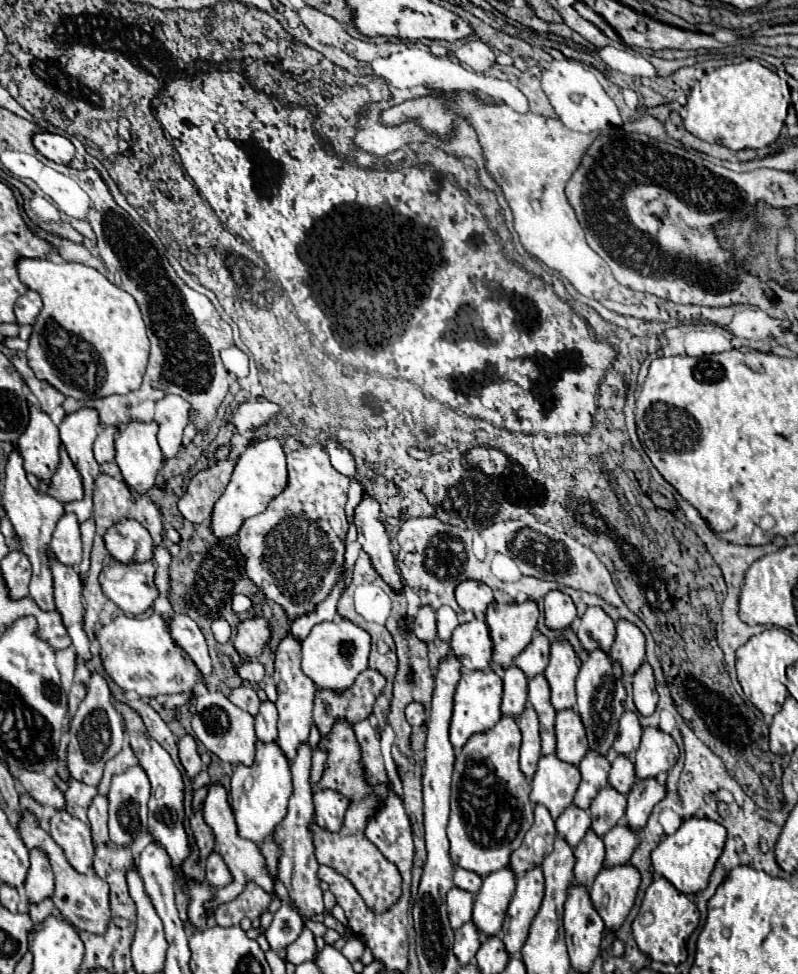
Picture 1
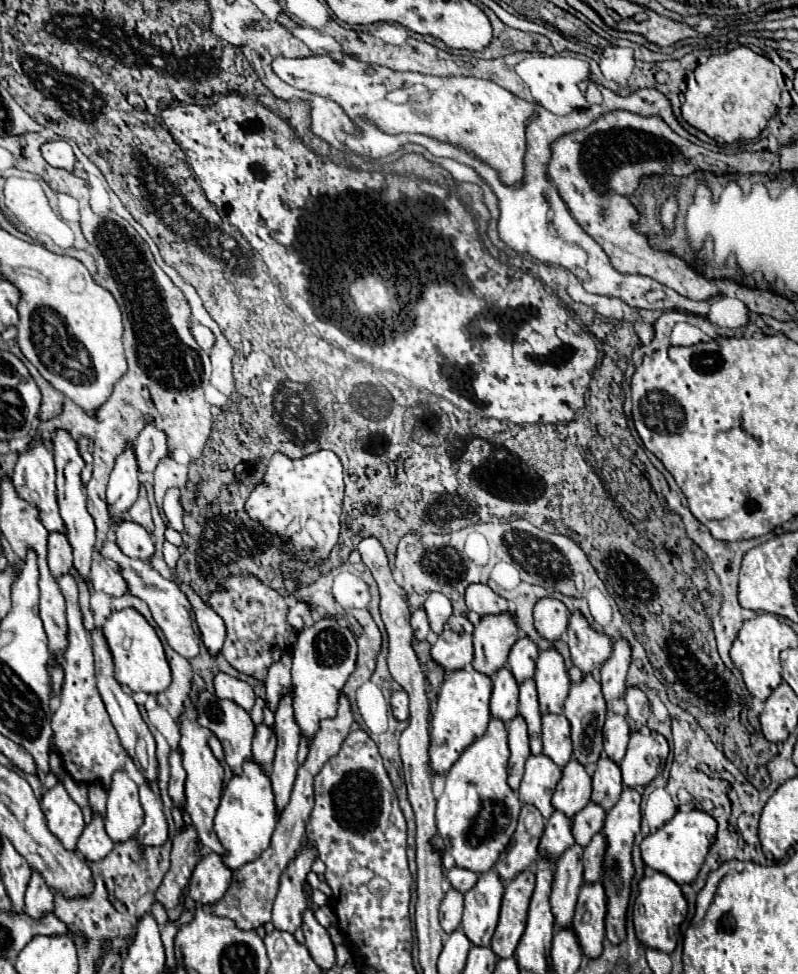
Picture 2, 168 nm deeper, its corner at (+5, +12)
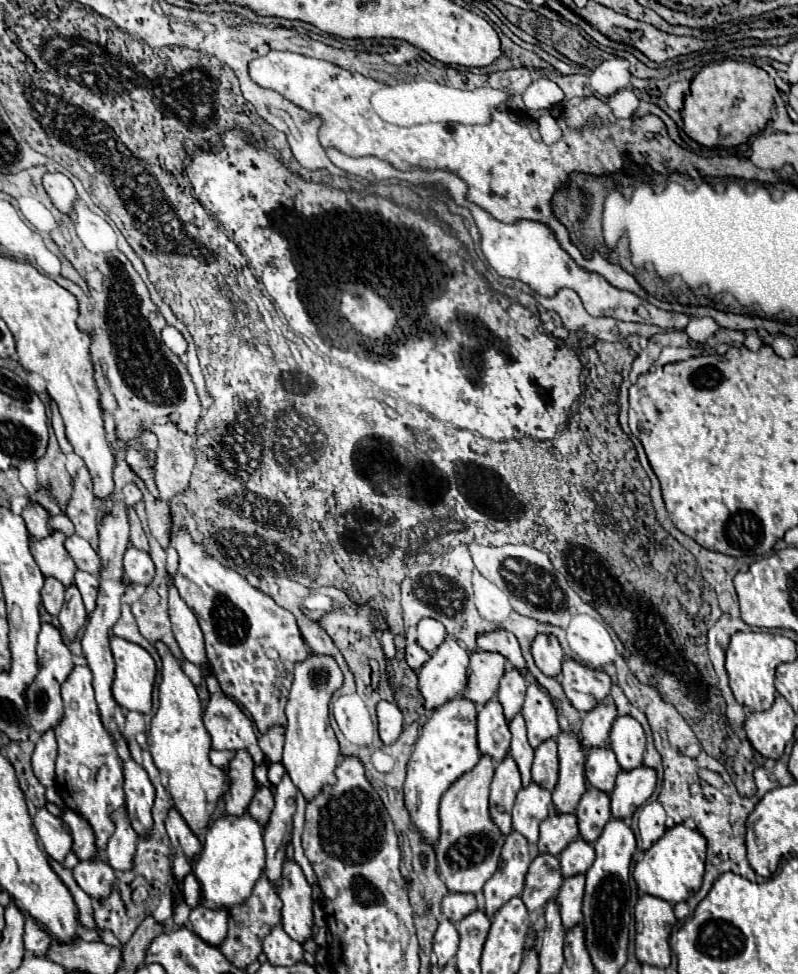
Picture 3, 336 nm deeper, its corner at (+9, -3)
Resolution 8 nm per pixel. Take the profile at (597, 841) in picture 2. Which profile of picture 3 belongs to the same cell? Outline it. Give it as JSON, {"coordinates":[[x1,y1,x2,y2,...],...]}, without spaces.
{"coordinates":[[575,874,565,878,563,886,559,888,557,894,557,904,561,910,561,920,565,928,573,928,575,924,579,924,583,920,583,894,585,894,585,876,583,874]]}

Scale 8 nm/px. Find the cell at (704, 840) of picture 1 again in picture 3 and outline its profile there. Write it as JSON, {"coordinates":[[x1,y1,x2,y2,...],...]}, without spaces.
{"coordinates":[[677,824,665,832,663,838,659,838,643,856,641,862,637,862,633,870,633,878,645,894,657,896,667,900,669,904,683,902,691,898,703,882,705,872,705,846,707,840,697,830,691,830,683,824]]}

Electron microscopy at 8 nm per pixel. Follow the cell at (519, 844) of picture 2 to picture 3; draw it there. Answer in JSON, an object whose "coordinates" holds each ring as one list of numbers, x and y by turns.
{"coordinates":[[511,832,501,852,501,860,497,868,499,872,495,872,483,888,485,912,489,916,493,916,507,900,521,894,529,864,531,864,531,854,529,854,527,838,519,832]]}

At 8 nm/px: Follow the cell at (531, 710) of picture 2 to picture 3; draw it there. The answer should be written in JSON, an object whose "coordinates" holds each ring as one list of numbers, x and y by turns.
{"coordinates":[[517,714,511,724,511,750,509,754,515,758,517,766,519,766,519,772,523,776,523,786,527,786,533,778,531,778,531,764,533,764,533,748,527,740,527,728,525,728,525,720,523,720,523,714]]}

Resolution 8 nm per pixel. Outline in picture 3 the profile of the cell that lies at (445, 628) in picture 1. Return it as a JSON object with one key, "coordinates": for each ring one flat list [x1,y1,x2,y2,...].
{"coordinates":[[423,618,417,624,417,642,433,654,435,648,445,640,445,626,435,618]]}

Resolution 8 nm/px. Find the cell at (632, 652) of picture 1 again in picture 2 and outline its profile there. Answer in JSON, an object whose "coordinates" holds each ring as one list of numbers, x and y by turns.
{"coordinates":[[619,639,613,643,613,655,605,661,601,667,601,685,603,685,603,697,607,701,607,709,613,699,623,697,627,685,625,685,625,675,629,669,631,661,631,647,625,639]]}

